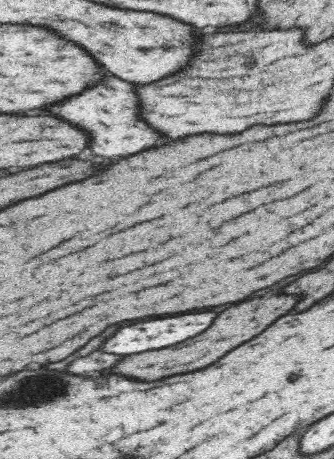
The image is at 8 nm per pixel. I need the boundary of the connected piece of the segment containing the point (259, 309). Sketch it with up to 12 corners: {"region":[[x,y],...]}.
{"region":[[297,295],[225,309],[203,335],[129,355],[111,373],[141,381],[203,369],[287,315]]}

